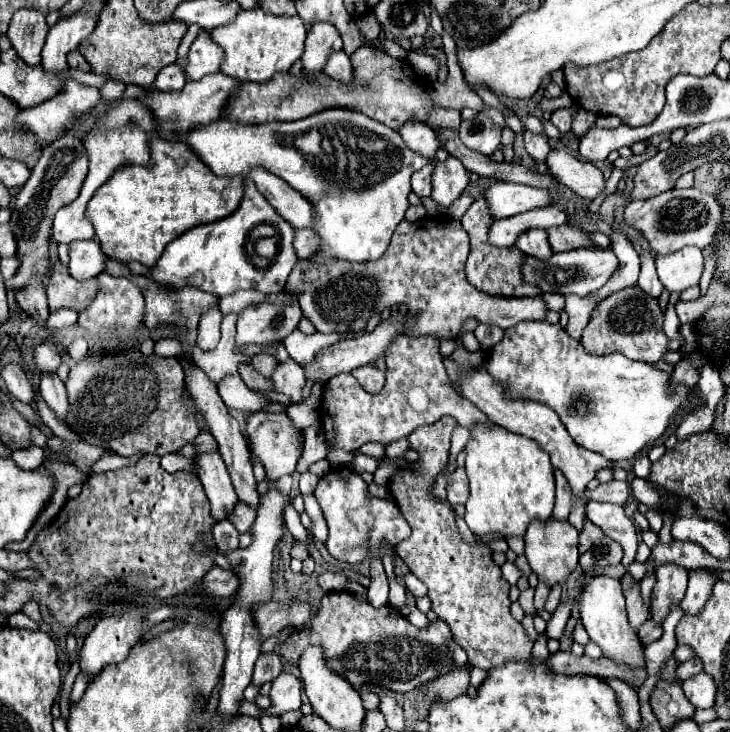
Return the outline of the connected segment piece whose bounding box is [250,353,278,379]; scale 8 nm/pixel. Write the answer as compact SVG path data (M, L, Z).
M260 353L260 355L256 355L256 357L252 357L252 367L258 371L258 373L262 373L266 379L270 379L272 377L272 371L276 369L276 359L272 359L272 355L264 355L264 353Z

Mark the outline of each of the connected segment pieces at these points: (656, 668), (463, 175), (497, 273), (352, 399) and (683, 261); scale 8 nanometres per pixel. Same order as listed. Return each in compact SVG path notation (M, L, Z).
M676 603L676 607L672 607L672 613L668 613L668 617L664 619L664 637L660 637L658 641L646 645L646 649L644 649L648 679L646 679L644 687L640 687L640 691L638 691L642 703L646 703L646 699L650 697L650 691L658 681L658 673L660 673L662 665L666 663L666 659L672 655L672 651L678 645L676 639L674 639L674 627L682 619L682 615L684 615L682 607L680 607L680 603Z
M448 155L446 161L436 163L432 173L432 185L434 185L432 199L440 205L440 213L444 213L448 205L462 195L468 183L470 183L470 171L454 155Z
M474 201L460 221L462 221L464 229L468 231L468 235L470 235L470 245L472 245L470 255L468 255L468 261L466 261L466 275L468 275L468 281L470 281L478 291L488 293L488 295L496 295L496 297L540 295L540 287L522 281L522 273L520 273L520 263L524 261L522 251L518 251L516 247L500 249L500 247L492 247L492 245L488 243L486 233L488 233L488 227L490 227L490 223L492 223L494 219L492 219L490 213L488 213L486 201Z
M398 337L388 349L388 377L380 393L372 395L360 387L350 375L336 375L324 385L320 403L320 419L326 437L326 449L356 451L364 443L392 443L408 437L416 427L438 421L444 415L452 415L458 425L472 427L476 423L490 423L488 417L476 409L470 401L456 395L448 385L446 369L440 355L440 337Z
M684 247L672 255L656 257L658 277L668 291L684 291L700 281L704 259L698 247Z

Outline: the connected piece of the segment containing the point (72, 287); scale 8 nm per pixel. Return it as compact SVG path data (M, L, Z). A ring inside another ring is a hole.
M56 261L48 275L48 307L56 311L60 307L70 307L74 311L82 311L92 303L98 291L98 279L92 277L88 281L76 281L68 273L68 267L62 261Z

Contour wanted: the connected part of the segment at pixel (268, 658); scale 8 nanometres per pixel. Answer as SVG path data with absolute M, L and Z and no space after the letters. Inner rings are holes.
M262 653L254 665L254 677L252 681L262 685L270 679L276 679L282 673L282 657L278 653Z

